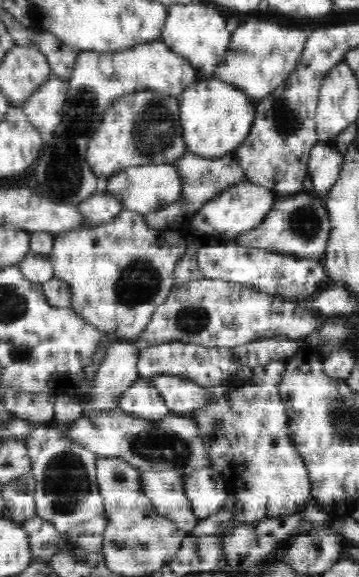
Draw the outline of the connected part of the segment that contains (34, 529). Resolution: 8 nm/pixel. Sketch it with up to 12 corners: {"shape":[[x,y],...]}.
{"shape":[[35,516],[22,525],[33,561],[64,551],[55,525]]}

